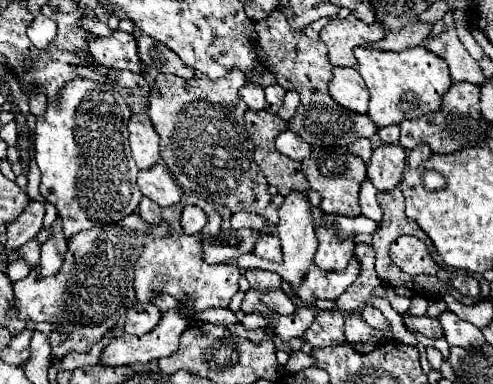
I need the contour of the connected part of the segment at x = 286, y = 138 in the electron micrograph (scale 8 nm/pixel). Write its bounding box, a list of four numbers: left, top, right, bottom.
[276,131,310,161]

